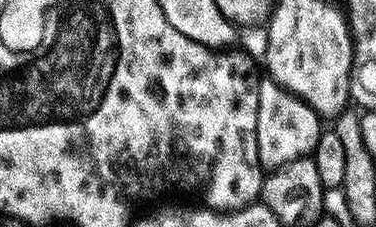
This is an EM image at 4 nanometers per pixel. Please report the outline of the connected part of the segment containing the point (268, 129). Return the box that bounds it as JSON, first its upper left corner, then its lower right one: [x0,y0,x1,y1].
[256,77,323,172]

